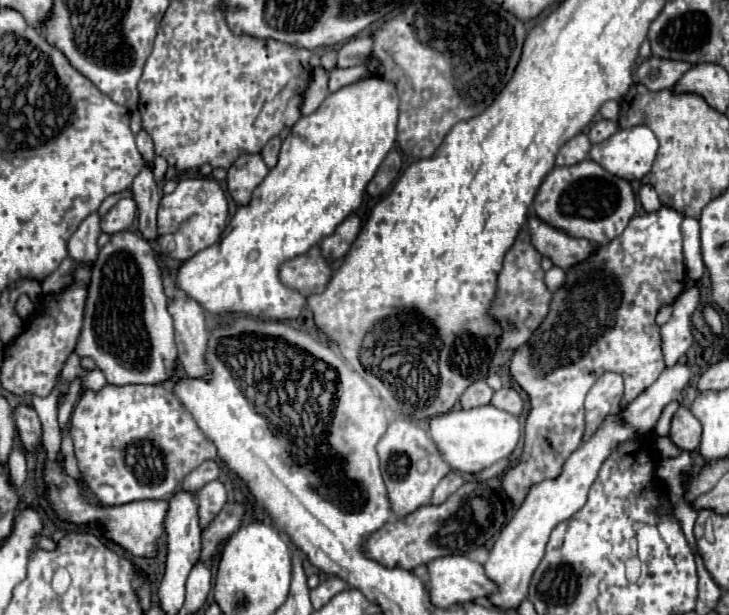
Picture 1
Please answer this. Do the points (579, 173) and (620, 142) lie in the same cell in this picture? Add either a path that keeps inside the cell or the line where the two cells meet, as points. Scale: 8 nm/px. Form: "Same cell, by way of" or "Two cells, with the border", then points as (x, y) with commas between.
Two cells, with the border (589, 159), (596, 161), (604, 170), (630, 182)

